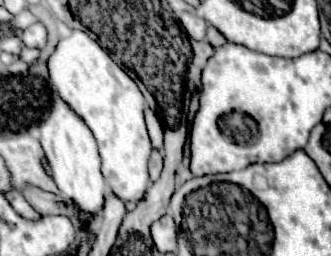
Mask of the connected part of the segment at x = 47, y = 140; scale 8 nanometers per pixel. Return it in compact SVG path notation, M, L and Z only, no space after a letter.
M56 97L52 111L50 111L48 119L44 121L40 143L42 143L42 149L50 163L52 179L54 179L56 187L68 199L72 199L80 211L88 213L88 219L84 219L84 221L80 219L80 223L78 223L84 231L88 231L88 223L94 217L98 217L98 213L104 207L104 199L106 199L106 183L100 173L100 155L98 155L94 135L90 133L86 123L60 97Z

